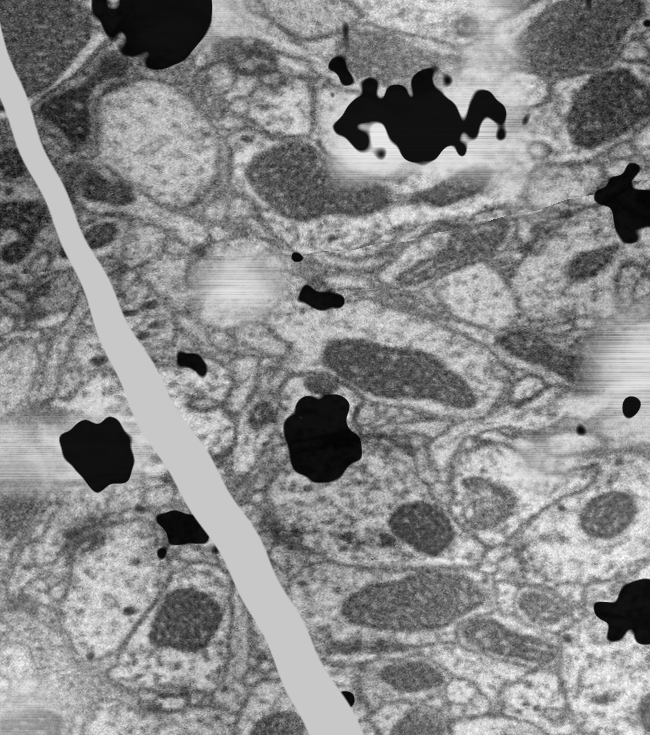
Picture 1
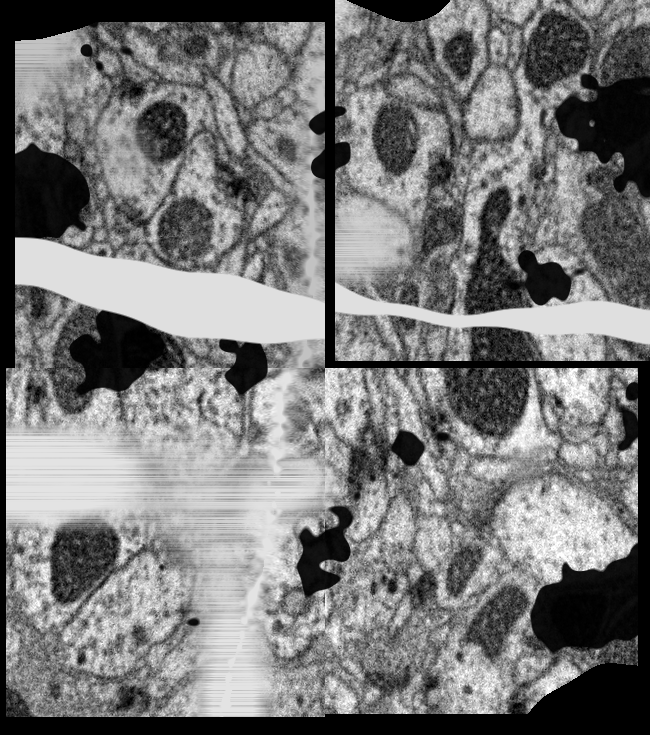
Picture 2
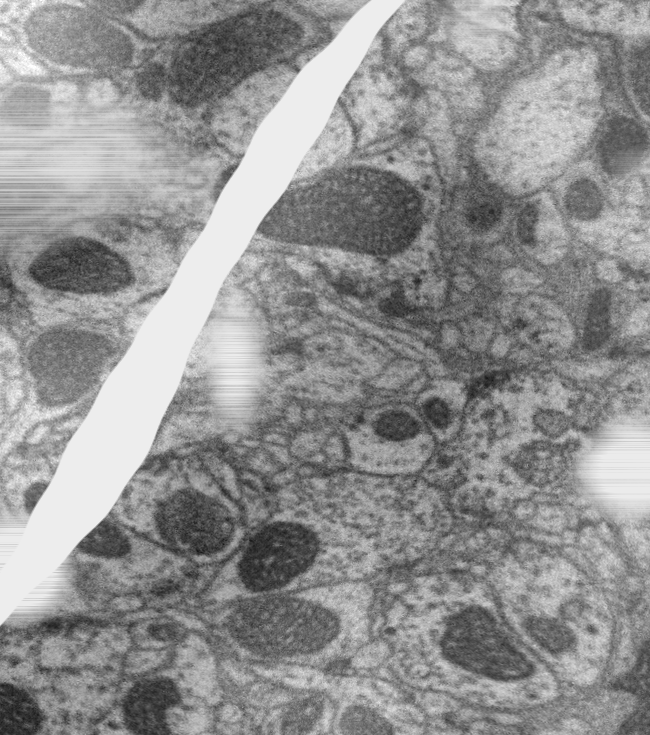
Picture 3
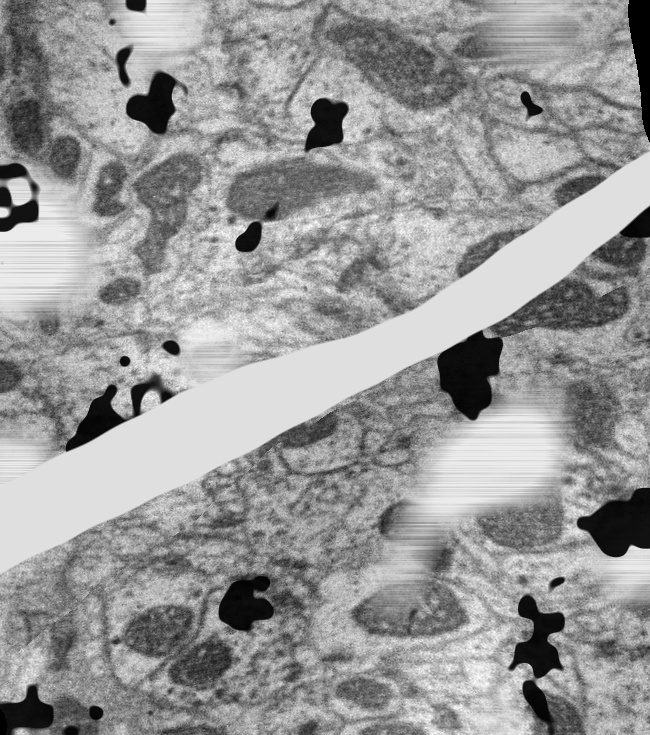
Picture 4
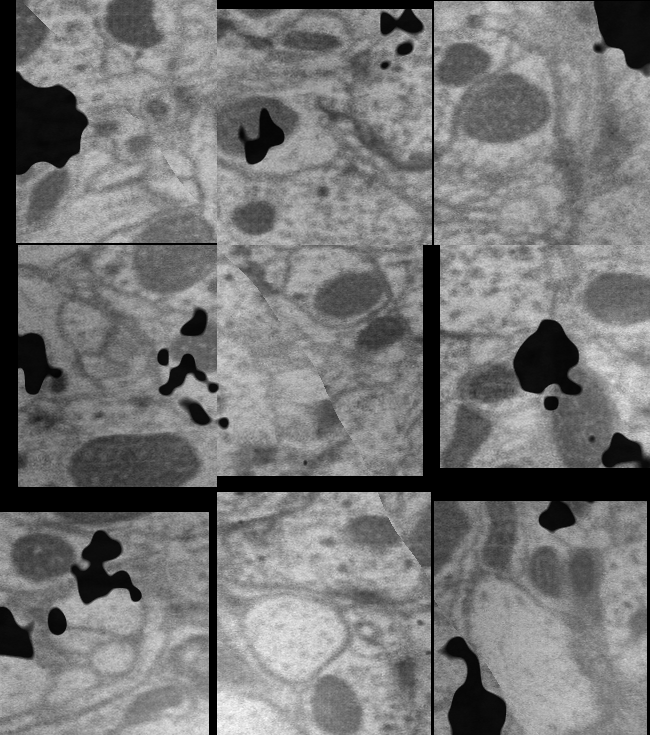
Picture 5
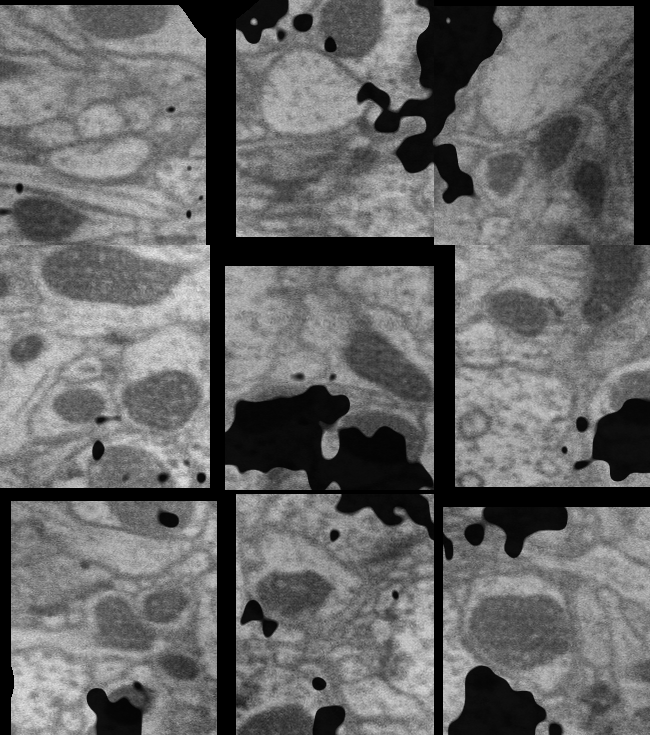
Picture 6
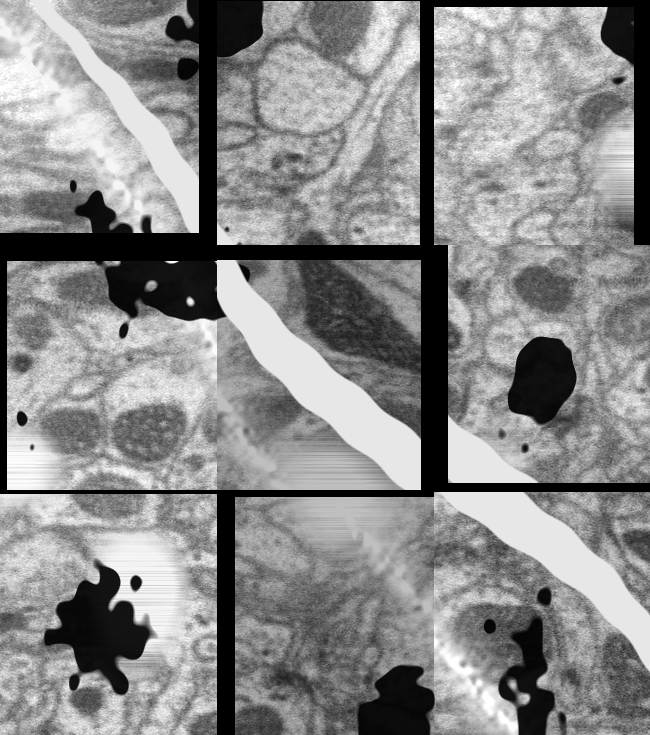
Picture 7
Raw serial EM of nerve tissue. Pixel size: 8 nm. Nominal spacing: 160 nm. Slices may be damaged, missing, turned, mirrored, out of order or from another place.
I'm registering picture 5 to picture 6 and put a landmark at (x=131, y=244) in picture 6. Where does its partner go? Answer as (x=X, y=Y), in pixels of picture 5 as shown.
(x=145, y=531)

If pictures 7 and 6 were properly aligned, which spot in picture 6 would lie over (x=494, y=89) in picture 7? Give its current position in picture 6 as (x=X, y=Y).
(x=472, y=94)

